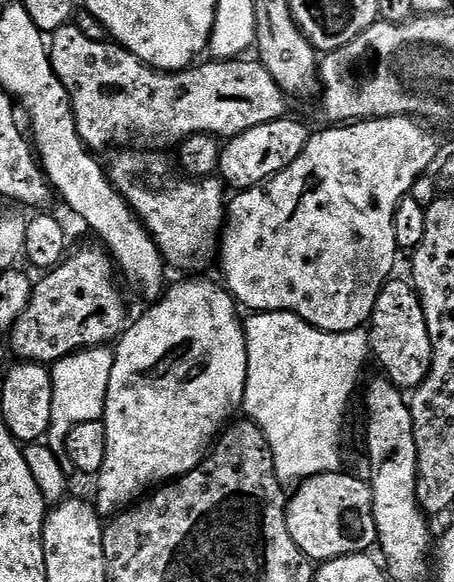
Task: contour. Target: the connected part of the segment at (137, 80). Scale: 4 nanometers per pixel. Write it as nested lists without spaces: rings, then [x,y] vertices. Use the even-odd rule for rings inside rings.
[[[73,23],[58,27],[58,31],[50,34],[50,52],[54,71],[58,79],[62,79],[62,87],[66,87],[72,100],[78,135],[82,135],[85,145],[93,151],[101,151],[115,141],[126,141],[130,137],[145,141],[140,143],[148,147],[175,146],[199,133],[209,133],[217,139],[231,139],[242,131],[250,131],[250,127],[262,127],[262,123],[277,121],[289,112],[289,98],[278,87],[270,71],[266,71],[266,67],[256,59],[208,59],[205,65],[196,63],[179,71],[161,71],[111,40],[93,41],[82,35]]]

